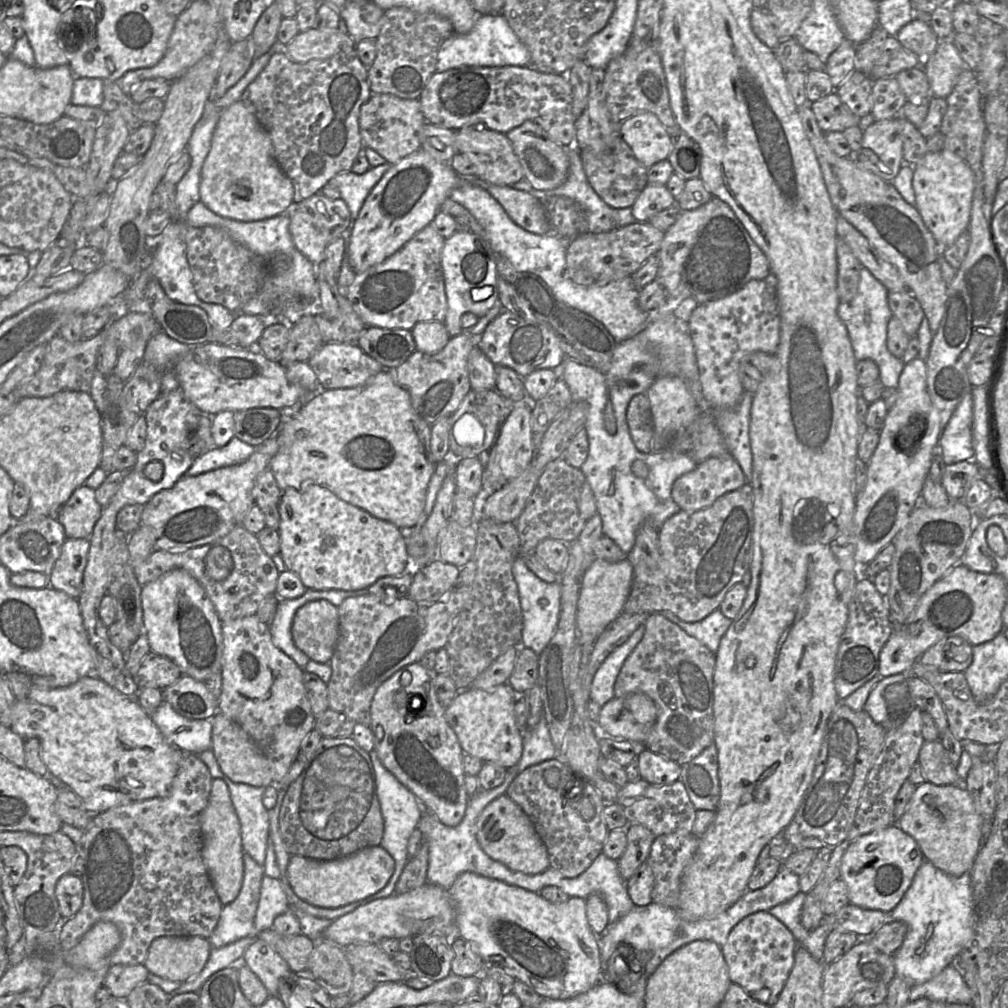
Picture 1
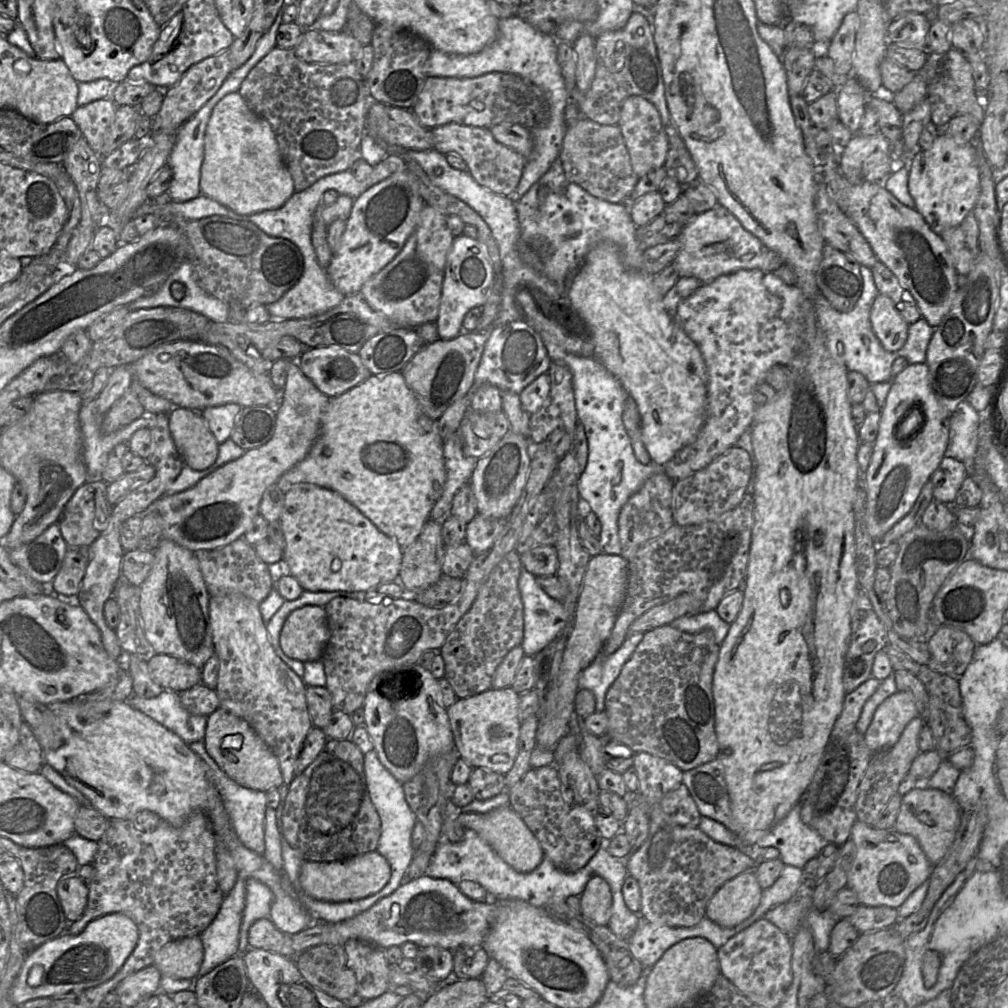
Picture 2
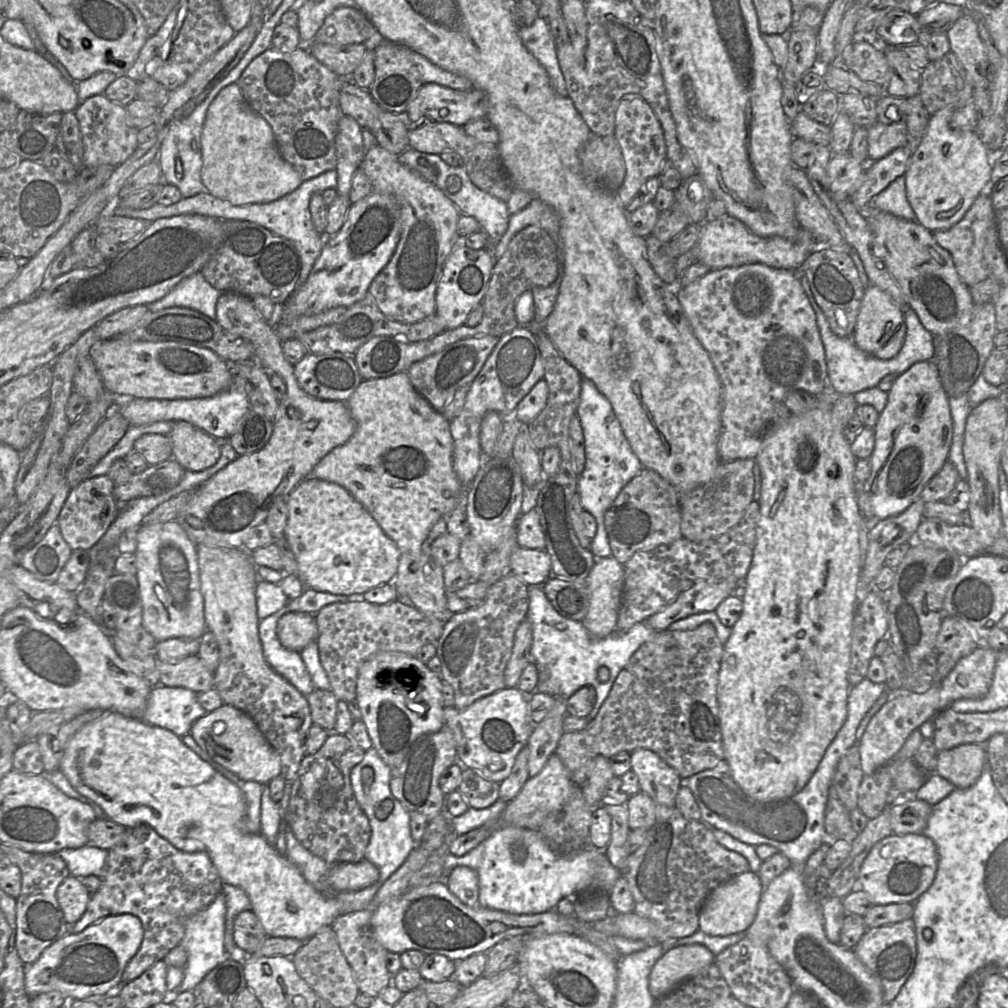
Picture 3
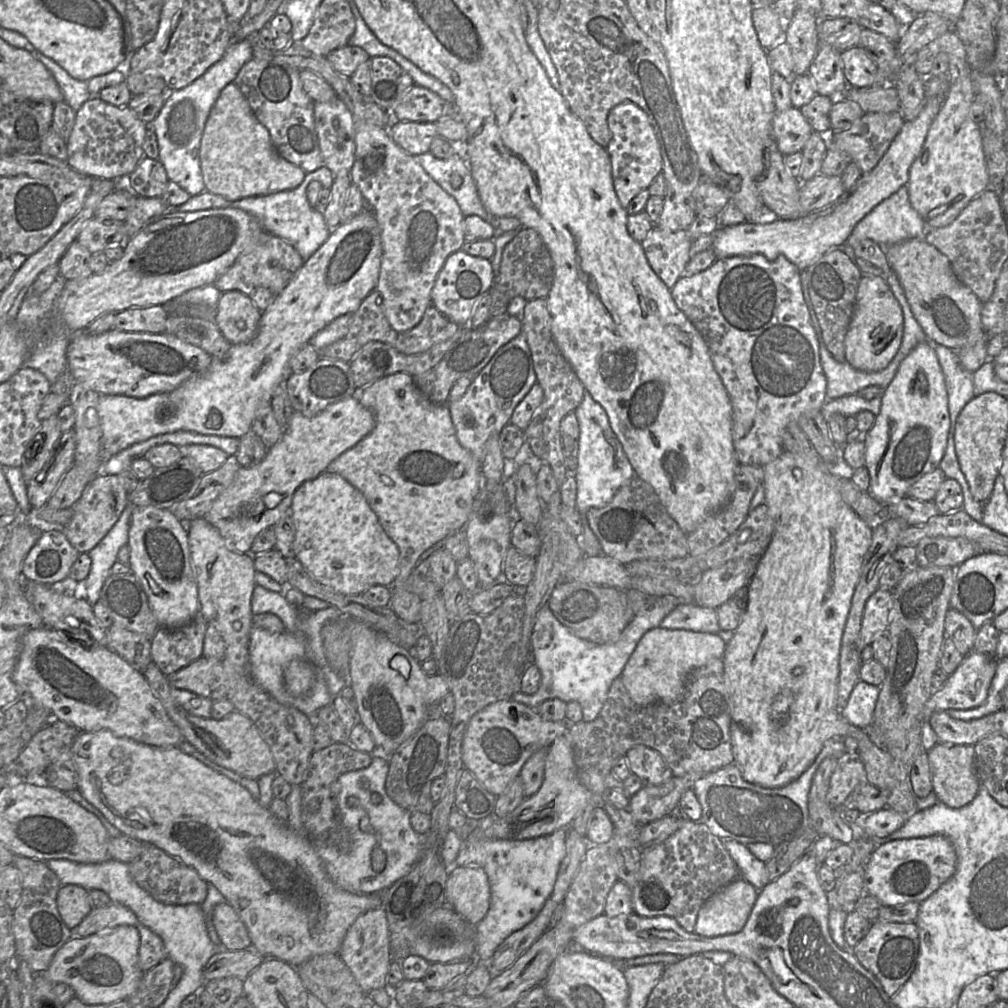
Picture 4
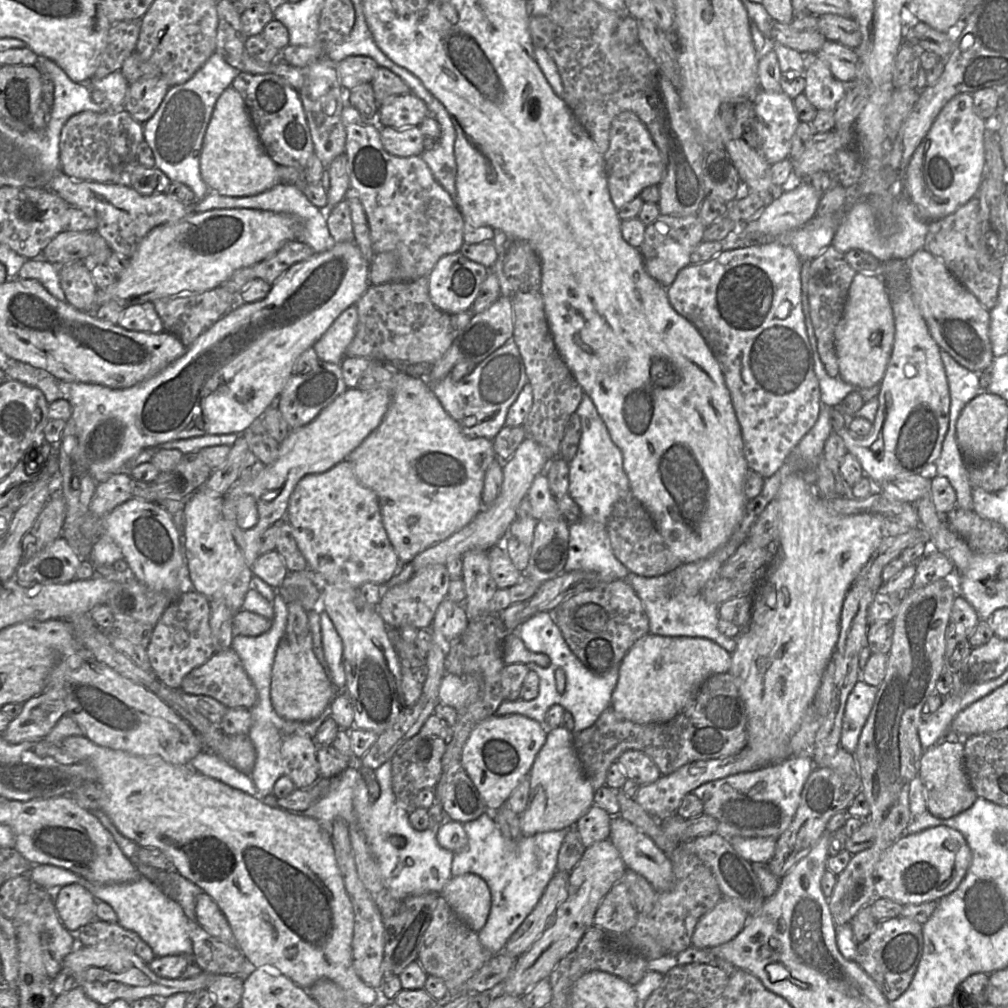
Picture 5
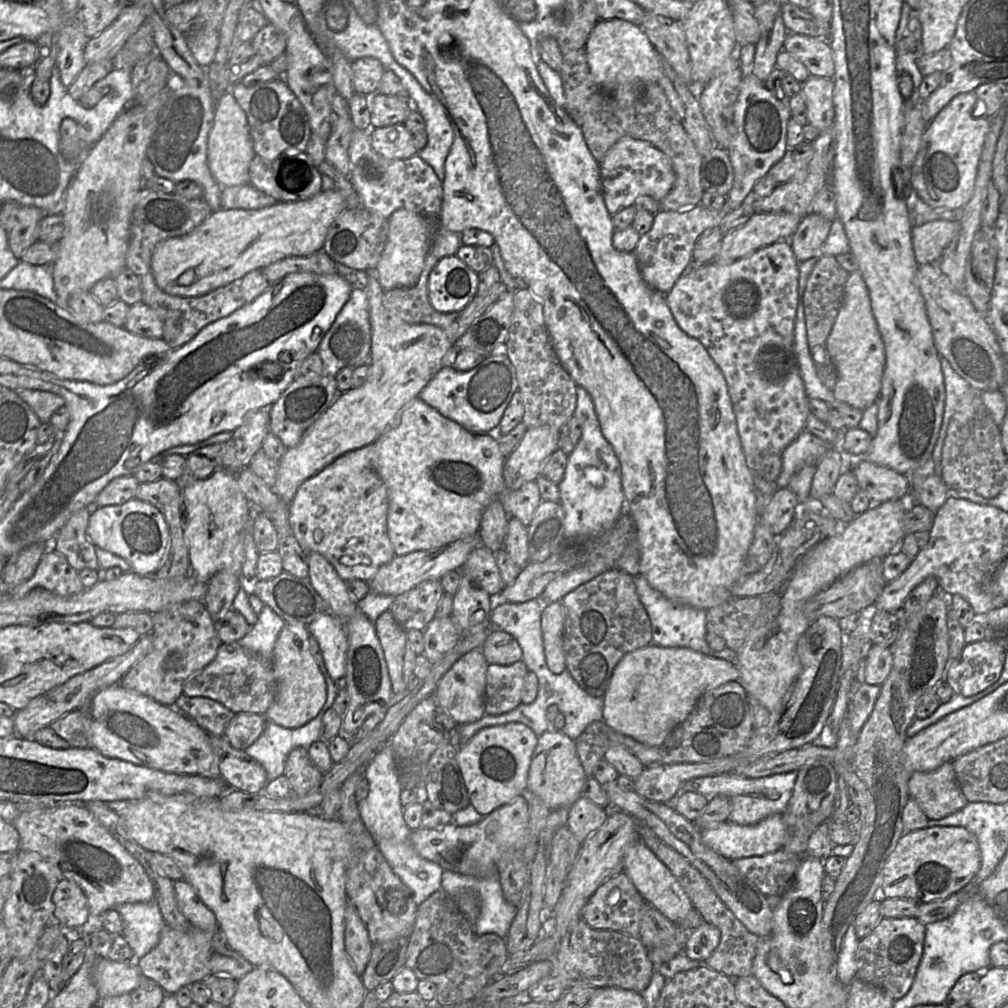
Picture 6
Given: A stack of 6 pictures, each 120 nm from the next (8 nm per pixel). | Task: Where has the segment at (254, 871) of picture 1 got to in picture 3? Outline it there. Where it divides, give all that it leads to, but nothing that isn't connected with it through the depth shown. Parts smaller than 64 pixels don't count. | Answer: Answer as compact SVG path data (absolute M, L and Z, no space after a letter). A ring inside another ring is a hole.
M221 892L206 909L188 918L185 925L185 935L180 943L188 953L188 960L183 968L182 983L174 992L170 992L172 997L184 991L196 991L198 985L210 971L229 959L224 945L225 917L226 900Z

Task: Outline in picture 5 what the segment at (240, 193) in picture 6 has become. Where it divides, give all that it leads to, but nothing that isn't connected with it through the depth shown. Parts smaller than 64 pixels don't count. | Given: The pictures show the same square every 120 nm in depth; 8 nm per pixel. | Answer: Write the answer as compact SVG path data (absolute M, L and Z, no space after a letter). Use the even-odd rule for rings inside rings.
M279 183L276 186L252 196L225 196L215 192L209 192L202 200L194 202L194 212L205 212L212 209L247 208L283 213L297 218L301 223L298 240L308 244L315 253L322 253L332 249L336 241L331 236L327 226L327 215L314 206L296 186Z

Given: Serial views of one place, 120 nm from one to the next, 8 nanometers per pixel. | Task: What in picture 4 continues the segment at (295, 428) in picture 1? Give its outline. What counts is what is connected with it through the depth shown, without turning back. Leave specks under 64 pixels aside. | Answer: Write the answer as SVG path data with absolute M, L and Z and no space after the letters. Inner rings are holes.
M396 372L381 378L378 378L371 382L370 384L356 388L354 396L359 400L359 402L366 408L370 409L376 419L376 425L373 430L366 435L362 440L360 440L356 445L350 449L344 451L336 459L334 459L326 468L326 472L336 473L346 479L351 485L358 489L367 502L369 503L371 509L376 514L382 528L388 537L396 544L399 550L399 573L391 585L391 599L390 607L396 614L396 616L407 622L415 623L419 622L420 618L420 607L421 599L409 590L409 577L412 573L414 567L419 563L419 557L427 549L437 545L442 544L443 541L452 533L464 529L467 524L473 502L478 495L482 484L482 462L479 461L470 451L465 449L459 443L456 430L453 425L451 415L447 404L437 404L432 402L415 384L414 378L406 372Z

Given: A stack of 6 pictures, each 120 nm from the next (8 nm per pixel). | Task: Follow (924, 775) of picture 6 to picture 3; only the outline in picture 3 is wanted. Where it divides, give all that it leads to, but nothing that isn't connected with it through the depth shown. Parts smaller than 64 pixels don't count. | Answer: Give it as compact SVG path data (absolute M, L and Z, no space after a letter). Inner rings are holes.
M964 744L936 755L934 773L958 789L967 789L979 779L986 764L984 745Z

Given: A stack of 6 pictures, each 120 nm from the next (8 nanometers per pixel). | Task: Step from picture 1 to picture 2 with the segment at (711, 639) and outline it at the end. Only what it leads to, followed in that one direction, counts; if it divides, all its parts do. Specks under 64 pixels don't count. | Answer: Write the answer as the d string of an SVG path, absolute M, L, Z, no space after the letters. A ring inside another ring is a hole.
M715 609L696 615L679 617L671 621L669 625L679 631L692 634L709 629L713 632L718 645L722 644L731 626L721 619Z

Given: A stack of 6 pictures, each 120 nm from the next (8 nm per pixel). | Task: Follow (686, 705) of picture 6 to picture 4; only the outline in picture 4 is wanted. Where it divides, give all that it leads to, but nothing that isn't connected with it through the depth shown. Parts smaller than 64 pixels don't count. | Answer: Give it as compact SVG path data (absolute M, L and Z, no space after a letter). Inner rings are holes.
M653 628L638 642L620 678L632 701L638 705L673 704L683 695L691 672L714 658L722 658L726 645L719 636L711 633Z

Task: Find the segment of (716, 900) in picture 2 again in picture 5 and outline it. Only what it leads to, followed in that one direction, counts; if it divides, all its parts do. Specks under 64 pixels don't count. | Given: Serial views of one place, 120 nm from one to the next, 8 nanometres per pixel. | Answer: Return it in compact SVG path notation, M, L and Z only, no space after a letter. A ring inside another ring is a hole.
M722 898L698 921L691 946L709 949L733 939L748 922L748 914L736 903Z

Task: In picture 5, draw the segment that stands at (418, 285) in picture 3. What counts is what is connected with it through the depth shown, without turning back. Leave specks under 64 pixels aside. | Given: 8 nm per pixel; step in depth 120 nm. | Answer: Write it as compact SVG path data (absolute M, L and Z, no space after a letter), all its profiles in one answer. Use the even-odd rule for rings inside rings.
M345 104L343 107L342 122L346 130L345 154L348 158L348 174L350 179L350 187L357 192L364 207L368 220L370 239L374 254L376 255L382 252L393 252L396 255L398 259L398 268L397 281L395 282L415 281L421 277L428 276L436 265L436 263L442 257L456 253L461 249L461 246L464 243L464 217L462 213L460 212L459 208L457 207L455 201L450 196L450 194L436 181L429 167L420 156L398 157L389 154L384 149L380 137L380 126L377 123L371 123L364 120L361 114L349 104Z

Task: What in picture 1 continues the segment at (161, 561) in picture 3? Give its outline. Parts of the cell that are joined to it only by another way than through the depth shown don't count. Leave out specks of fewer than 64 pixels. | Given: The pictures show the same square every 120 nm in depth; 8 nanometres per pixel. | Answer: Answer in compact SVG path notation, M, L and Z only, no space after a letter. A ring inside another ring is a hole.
M168 571L142 586L143 632L148 637L150 650L175 662L183 675L205 682L222 670L223 639L221 621L205 589L187 571Z

